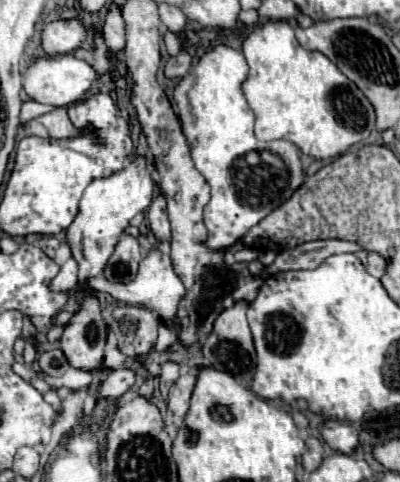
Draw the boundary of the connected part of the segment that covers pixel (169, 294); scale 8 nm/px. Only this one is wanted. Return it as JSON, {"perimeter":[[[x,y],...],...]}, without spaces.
{"perimeter":[[[152,250],[142,262],[140,262],[140,270],[136,274],[136,278],[128,284],[110,284],[102,274],[96,278],[90,278],[84,282],[84,286],[88,290],[96,290],[96,292],[108,292],[112,298],[116,298],[118,302],[124,304],[134,304],[134,306],[144,306],[150,310],[156,310],[158,316],[164,322],[176,324],[176,310],[178,310],[178,302],[186,296],[186,288],[180,280],[180,276],[174,272],[170,256],[160,252],[160,250]]]}

